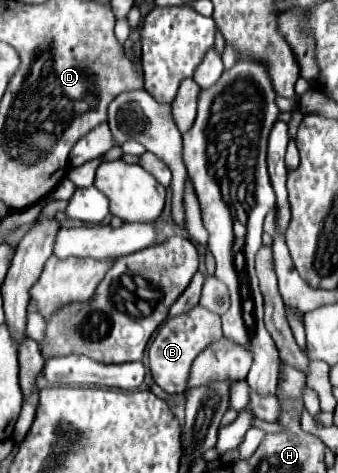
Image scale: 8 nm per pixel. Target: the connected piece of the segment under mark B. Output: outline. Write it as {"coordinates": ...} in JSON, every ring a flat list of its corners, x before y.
{"coordinates":[[201,304,193,306,185,316,175,316,173,320,165,320,161,328,155,332,153,342,149,346,149,368,157,386,161,386,169,394,183,394,185,384,189,380,189,368,197,354,205,350,211,342,219,340,221,332,221,318]]}

